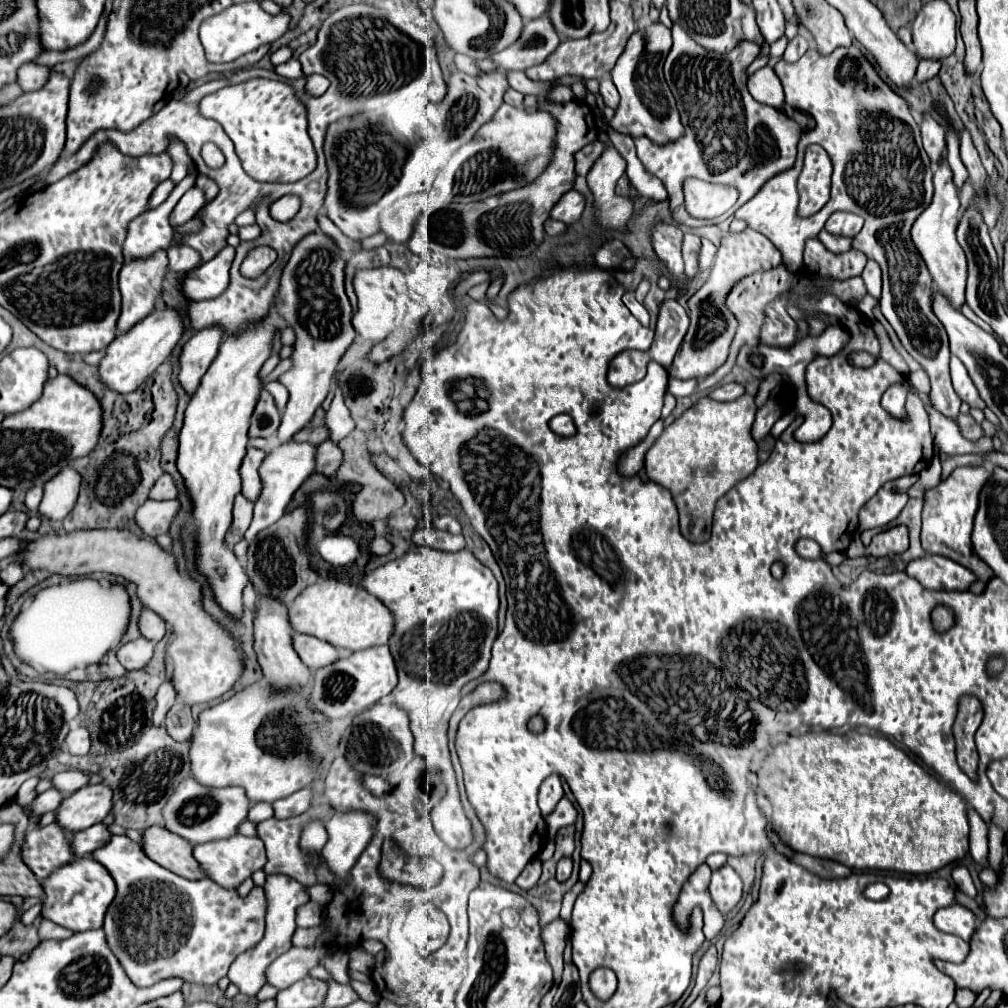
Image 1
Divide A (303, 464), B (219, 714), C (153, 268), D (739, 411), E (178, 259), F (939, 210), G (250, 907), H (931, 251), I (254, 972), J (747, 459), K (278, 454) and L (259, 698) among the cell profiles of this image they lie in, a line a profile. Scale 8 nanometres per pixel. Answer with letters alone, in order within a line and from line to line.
A K
B L
C
D J
E
F H
G
I

